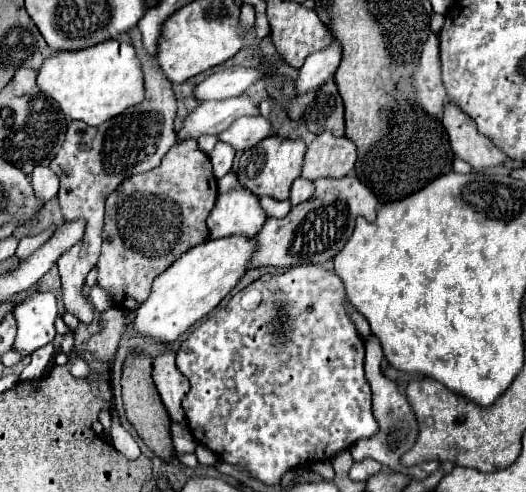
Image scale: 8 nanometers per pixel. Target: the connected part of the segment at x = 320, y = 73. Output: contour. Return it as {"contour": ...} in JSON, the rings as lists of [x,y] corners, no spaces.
{"contour":[[[337,41],[327,45],[321,51],[315,51],[307,57],[305,65],[299,69],[299,79],[295,83],[297,93],[307,93],[311,89],[321,87],[331,75],[335,75],[339,63],[341,63],[343,51]]]}

